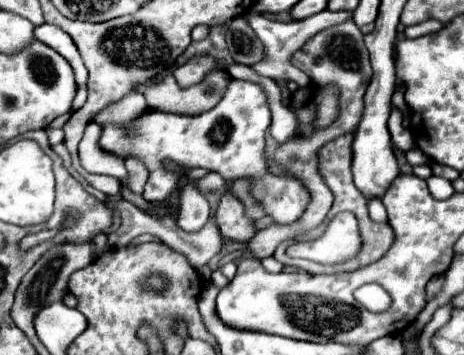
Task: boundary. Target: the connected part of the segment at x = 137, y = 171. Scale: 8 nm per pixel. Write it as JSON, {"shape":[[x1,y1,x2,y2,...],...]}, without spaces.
{"shape":[[126,158,126,170,128,170,128,176,120,180,121,186,130,190,132,194,142,194,146,178,148,178,148,170,144,168,142,162,134,158]]}

